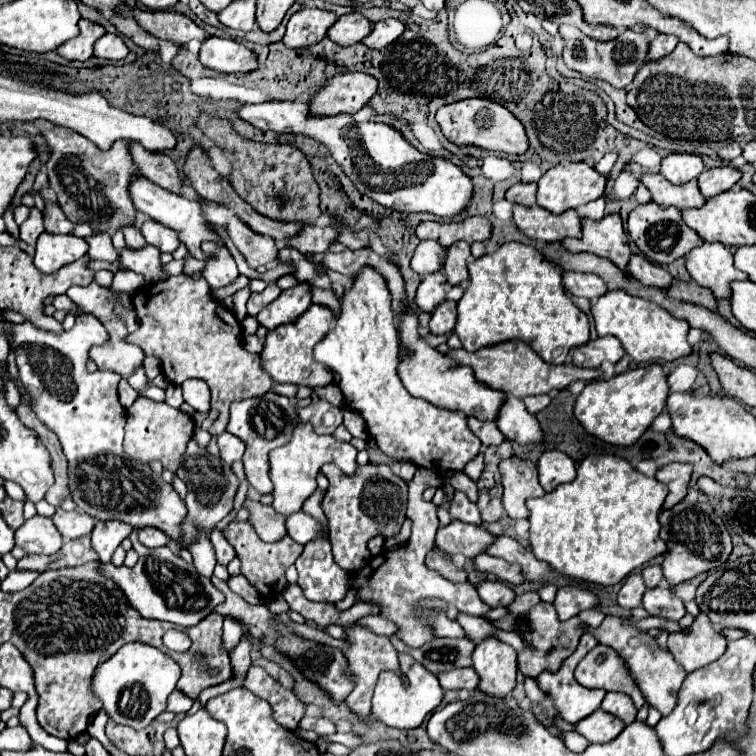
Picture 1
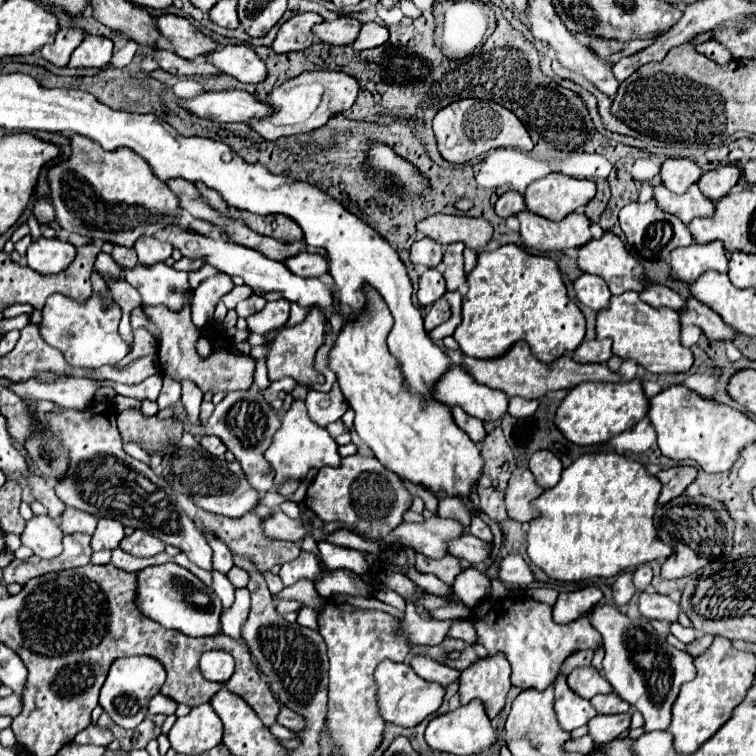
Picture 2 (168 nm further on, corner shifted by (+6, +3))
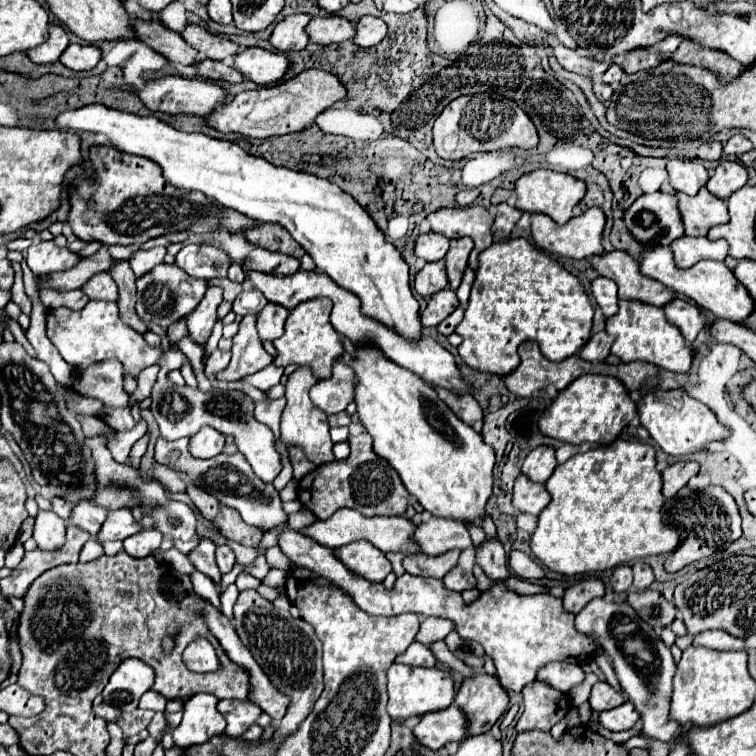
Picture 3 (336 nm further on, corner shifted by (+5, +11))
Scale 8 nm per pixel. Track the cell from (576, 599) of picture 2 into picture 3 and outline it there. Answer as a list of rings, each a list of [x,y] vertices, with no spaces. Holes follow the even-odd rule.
[[[587,579],[587,581],[579,581],[577,585],[569,587],[565,591],[563,597],[563,607],[569,613],[579,613],[591,599],[595,597],[603,597],[605,595],[605,587],[599,579]]]

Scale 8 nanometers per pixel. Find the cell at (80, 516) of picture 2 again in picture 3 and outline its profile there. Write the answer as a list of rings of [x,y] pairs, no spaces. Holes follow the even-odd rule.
[[[81,501],[73,507],[71,525],[77,525],[91,535],[97,535],[105,517],[107,517],[107,509],[101,509],[99,505],[93,505],[89,501]]]

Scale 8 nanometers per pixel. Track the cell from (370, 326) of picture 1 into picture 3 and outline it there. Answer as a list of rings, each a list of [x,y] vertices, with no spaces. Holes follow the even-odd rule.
[[[359,347],[357,359],[351,359],[351,367],[359,379],[355,403],[359,421],[365,425],[367,433],[373,437],[373,449],[379,457],[387,459],[389,465],[399,473],[405,489],[421,503],[425,511],[435,517],[455,519],[461,523],[479,523],[485,517],[485,505],[493,493],[493,449],[465,425],[453,411],[437,397],[435,389],[421,381],[415,373],[391,363],[373,347]]]

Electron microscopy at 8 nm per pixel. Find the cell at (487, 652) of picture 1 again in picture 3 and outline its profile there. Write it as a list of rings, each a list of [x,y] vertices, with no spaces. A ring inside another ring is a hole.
[[[479,673],[473,679],[465,679],[455,703],[469,721],[467,735],[479,735],[491,731],[497,719],[507,711],[509,697],[497,677]]]

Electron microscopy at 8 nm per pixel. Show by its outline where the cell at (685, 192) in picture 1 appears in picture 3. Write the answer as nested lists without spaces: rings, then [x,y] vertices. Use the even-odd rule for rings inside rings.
[[[705,187],[695,197],[677,193],[677,199],[679,199],[681,215],[683,215],[685,235],[689,237],[707,235],[711,227],[729,221],[727,203],[723,199],[713,197]]]

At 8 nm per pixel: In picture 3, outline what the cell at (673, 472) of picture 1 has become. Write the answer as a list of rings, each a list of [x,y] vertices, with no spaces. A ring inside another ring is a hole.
[[[687,461],[687,463],[675,463],[675,465],[669,465],[665,471],[663,471],[663,495],[665,499],[671,499],[677,495],[677,491],[681,487],[685,487],[689,483],[689,479],[693,475],[699,473],[699,463],[695,461]]]

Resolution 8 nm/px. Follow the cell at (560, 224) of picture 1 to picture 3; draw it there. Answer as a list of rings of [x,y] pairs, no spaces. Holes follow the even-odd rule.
[[[599,207],[587,209],[585,213],[569,219],[565,225],[557,225],[551,217],[541,215],[541,213],[531,215],[531,235],[535,243],[547,253],[555,253],[555,255],[571,257],[571,259],[589,259],[589,257],[601,255],[603,253],[603,245],[601,245],[603,229],[605,229],[605,215]]]

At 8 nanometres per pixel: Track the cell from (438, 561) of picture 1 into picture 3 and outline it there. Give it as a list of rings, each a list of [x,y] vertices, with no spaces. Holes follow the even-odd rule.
[[[451,549],[451,551],[447,551],[443,555],[437,555],[437,557],[427,557],[427,555],[411,553],[411,555],[405,555],[403,569],[409,575],[443,579],[457,565],[457,559],[459,559],[459,549]]]

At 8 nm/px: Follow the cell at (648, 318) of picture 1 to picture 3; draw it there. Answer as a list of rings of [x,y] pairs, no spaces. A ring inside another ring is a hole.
[[[619,301],[619,313],[607,321],[605,331],[609,335],[615,335],[611,353],[623,363],[647,361],[657,365],[659,369],[667,369],[673,373],[687,373],[691,367],[691,349],[687,347],[679,329],[667,321],[665,311],[659,307],[643,305],[639,301]]]

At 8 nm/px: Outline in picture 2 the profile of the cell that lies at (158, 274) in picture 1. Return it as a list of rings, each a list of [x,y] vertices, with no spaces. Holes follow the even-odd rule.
[[[166,263],[160,265],[136,265],[124,271],[124,279],[136,287],[146,305],[166,305],[172,311],[182,309],[184,291],[188,291],[188,275],[176,271]]]

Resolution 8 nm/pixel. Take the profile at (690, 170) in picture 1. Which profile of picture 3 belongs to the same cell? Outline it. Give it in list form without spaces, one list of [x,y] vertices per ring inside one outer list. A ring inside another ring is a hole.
[[[671,159],[667,163],[667,171],[673,189],[685,195],[697,195],[709,179],[709,171],[697,159]]]

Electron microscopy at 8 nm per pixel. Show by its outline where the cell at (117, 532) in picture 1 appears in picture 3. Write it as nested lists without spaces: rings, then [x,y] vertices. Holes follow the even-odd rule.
[[[115,509],[115,511],[109,511],[107,521],[103,523],[97,537],[101,541],[125,541],[127,537],[139,531],[143,531],[143,525],[133,519],[129,509]]]

